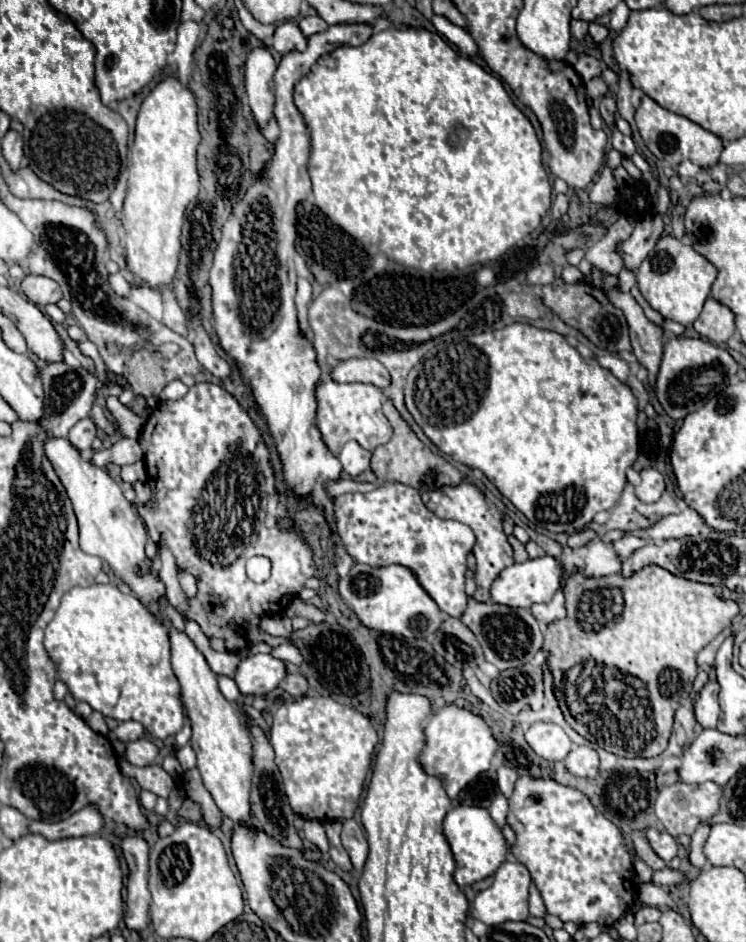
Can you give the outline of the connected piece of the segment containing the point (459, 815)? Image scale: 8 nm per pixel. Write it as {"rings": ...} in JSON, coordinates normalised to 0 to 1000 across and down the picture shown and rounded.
{"rings":[[[615,855],[615,857],[605,859],[594,869],[594,884],[602,893],[602,899],[607,903],[607,912],[613,916],[607,933],[615,942],[634,939],[634,937],[661,929],[664,923],[677,914],[680,895],[672,886],[672,882],[664,878],[655,861],[647,857]]]}

